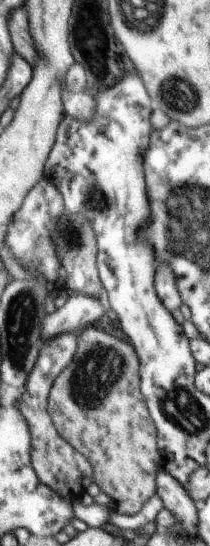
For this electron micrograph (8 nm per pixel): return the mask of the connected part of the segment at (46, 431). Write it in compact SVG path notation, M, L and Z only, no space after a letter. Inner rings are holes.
M68 332L68 334L60 334L43 344L38 362L28 379L27 394L21 401L21 411L29 420L33 432L31 453L34 468L44 484L48 484L54 492L72 504L78 502L82 494L88 492L90 484L95 482L95 468L85 454L78 452L60 434L52 413L49 411L49 398L56 379L74 361L78 353L78 338L77 333Z

